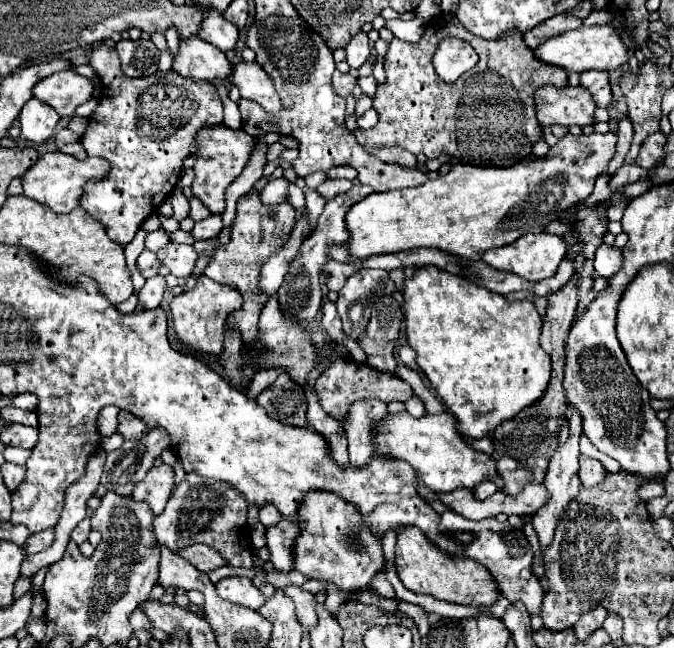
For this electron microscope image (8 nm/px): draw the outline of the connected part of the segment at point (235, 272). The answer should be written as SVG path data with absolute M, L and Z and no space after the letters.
M245 193L243 197L237 199L237 217L231 225L229 241L217 247L217 251L209 259L209 265L203 271L213 281L235 285L241 291L243 305L239 311L233 311L231 323L241 331L245 343L253 343L257 339L259 313L267 301L267 295L257 297L257 277L259 277L261 261L265 261L265 257L281 249L281 245L289 239L293 225L295 225L295 209L291 205L289 207L263 205L259 193Z

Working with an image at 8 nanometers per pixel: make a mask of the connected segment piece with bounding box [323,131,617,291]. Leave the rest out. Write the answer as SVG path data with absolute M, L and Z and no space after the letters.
M611 131L605 135L591 133L579 137L567 133L547 151L543 159L535 157L529 163L523 159L511 167L477 167L467 163L453 163L447 175L429 179L419 187L371 193L369 197L355 203L347 213L351 255L349 243L329 247L329 259L335 261L329 261L323 269L325 285L331 291L339 291L345 283L345 277L357 271L357 267L391 271L397 267L405 269L437 265L449 273L459 275L461 265L447 253L477 261L487 249L509 245L525 233L541 233L551 221L557 219L563 209L587 199L593 191L595 179L607 169L609 159L615 153L615 143L617 135Z

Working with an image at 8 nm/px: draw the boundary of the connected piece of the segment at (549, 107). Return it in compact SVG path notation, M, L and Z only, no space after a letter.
M543 85L535 91L535 111L537 121L545 125L579 125L585 127L593 123L593 111L595 101L591 93L577 85L577 87L555 87L555 85Z

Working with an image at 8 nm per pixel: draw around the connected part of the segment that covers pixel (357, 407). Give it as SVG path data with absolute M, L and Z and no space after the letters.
M359 399L353 401L353 405L349 405L343 429L349 439L349 463L353 467L365 465L375 455L371 445L373 433L369 433L369 421L373 421L373 417L385 417L385 413L387 403L377 399Z

